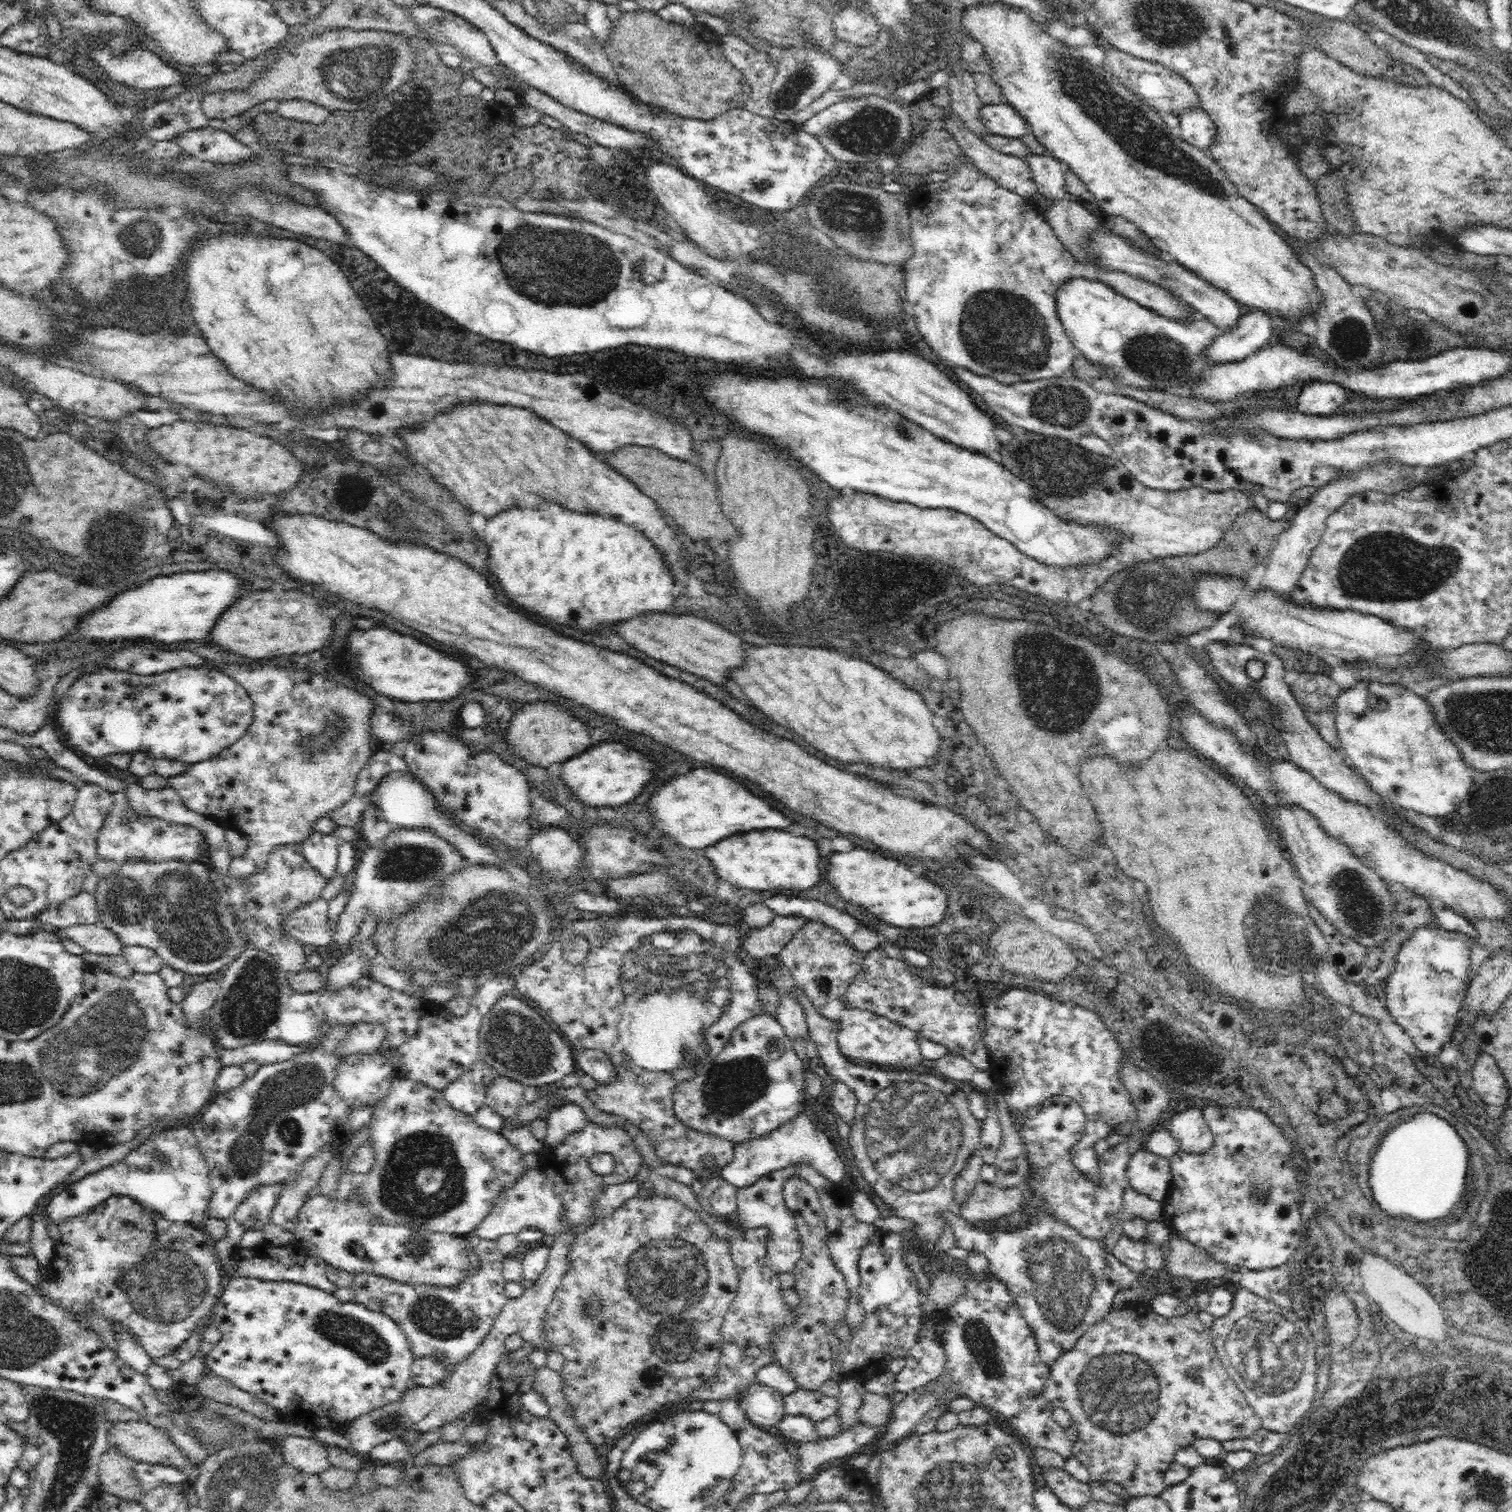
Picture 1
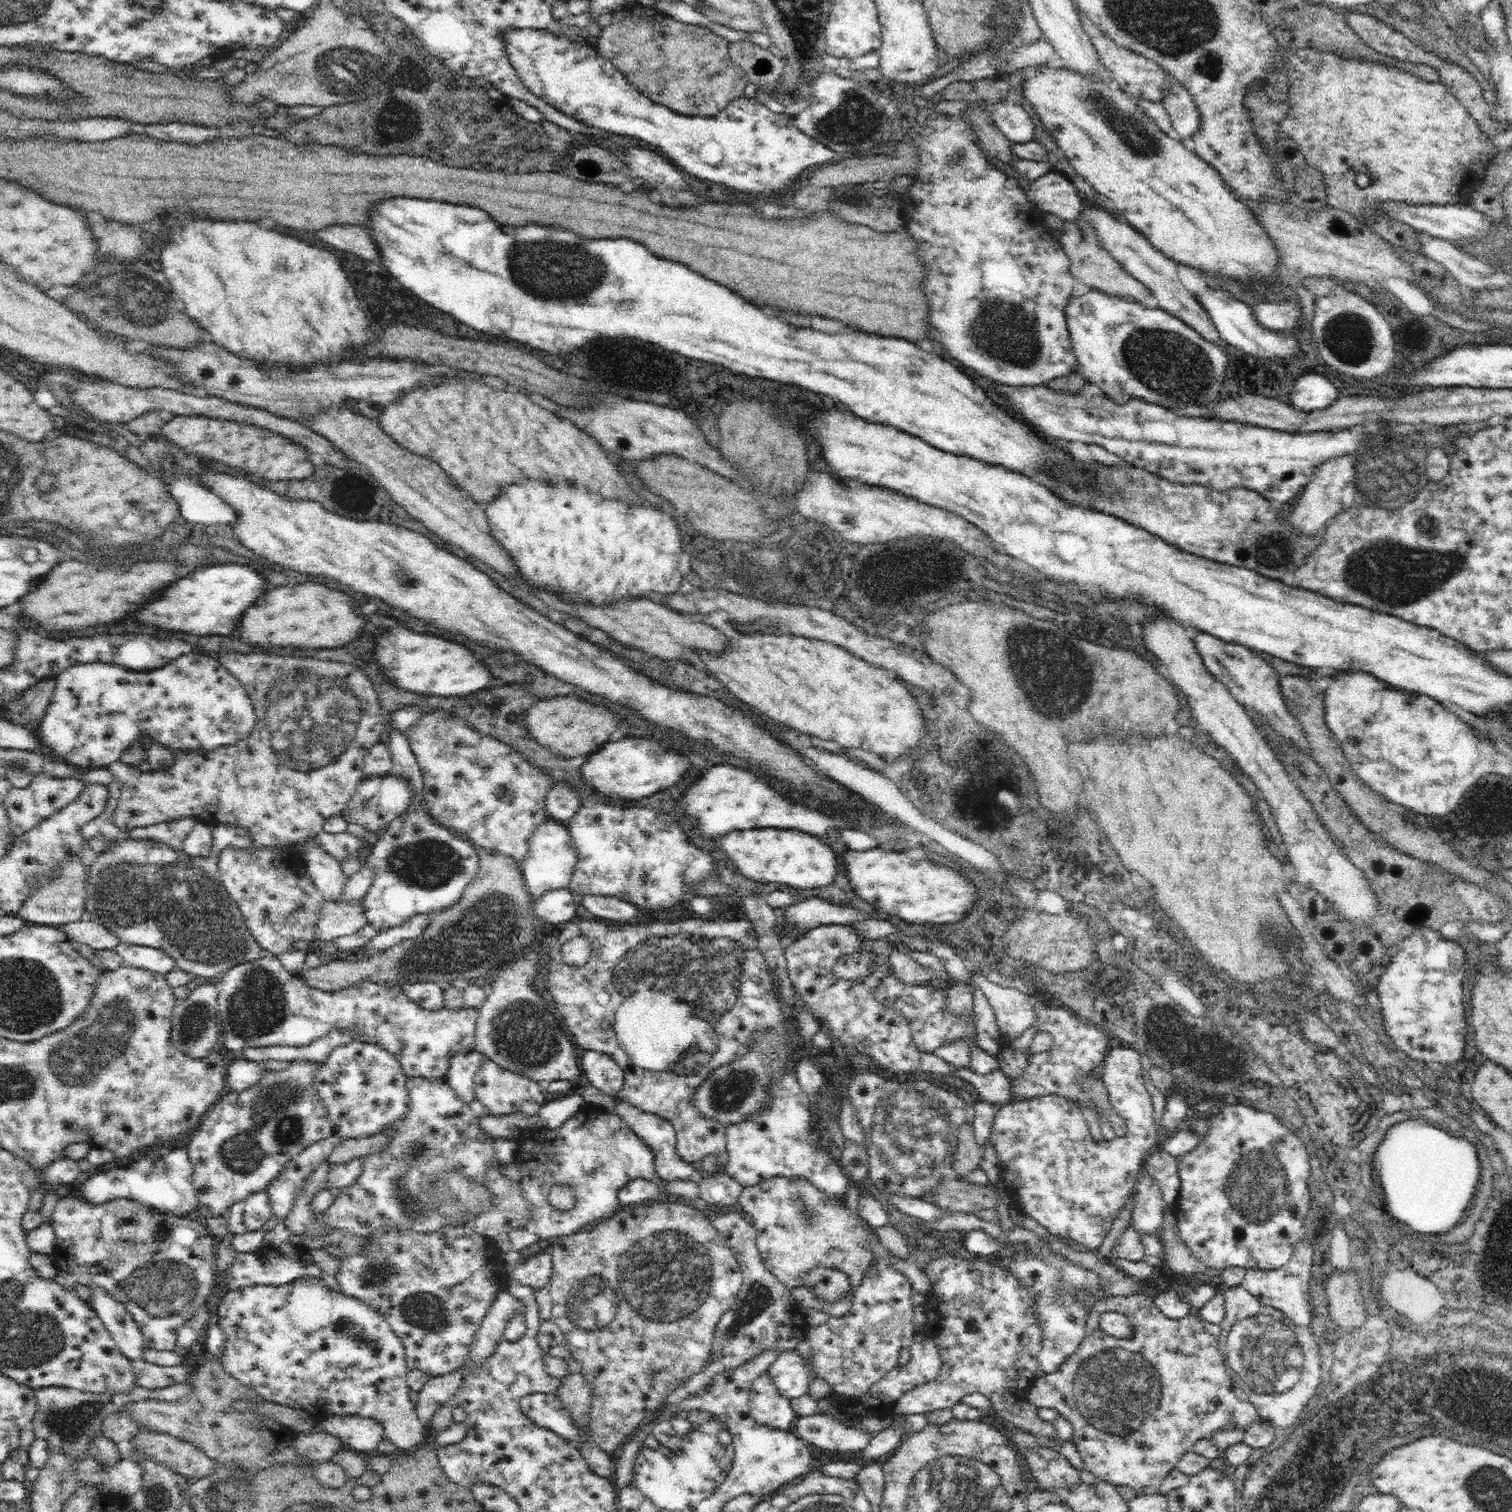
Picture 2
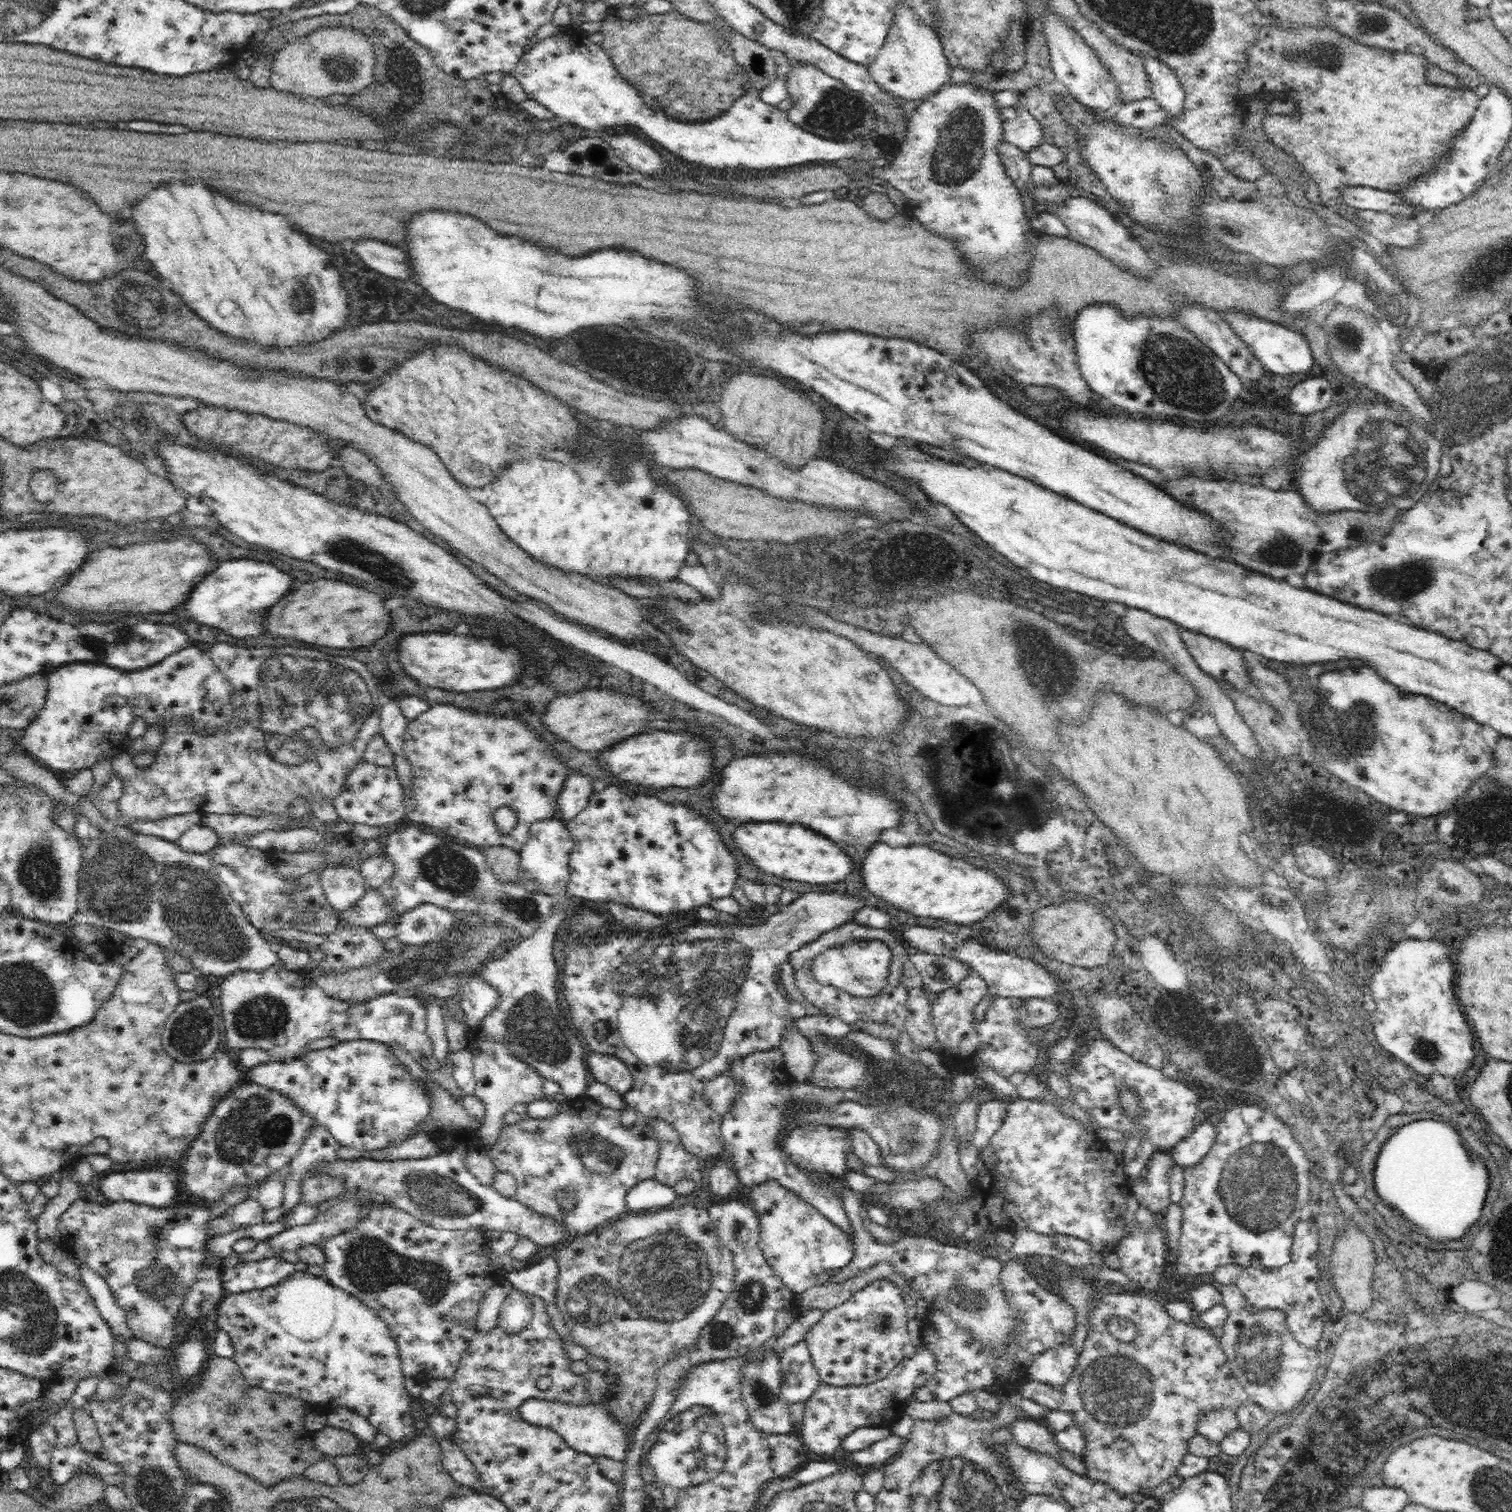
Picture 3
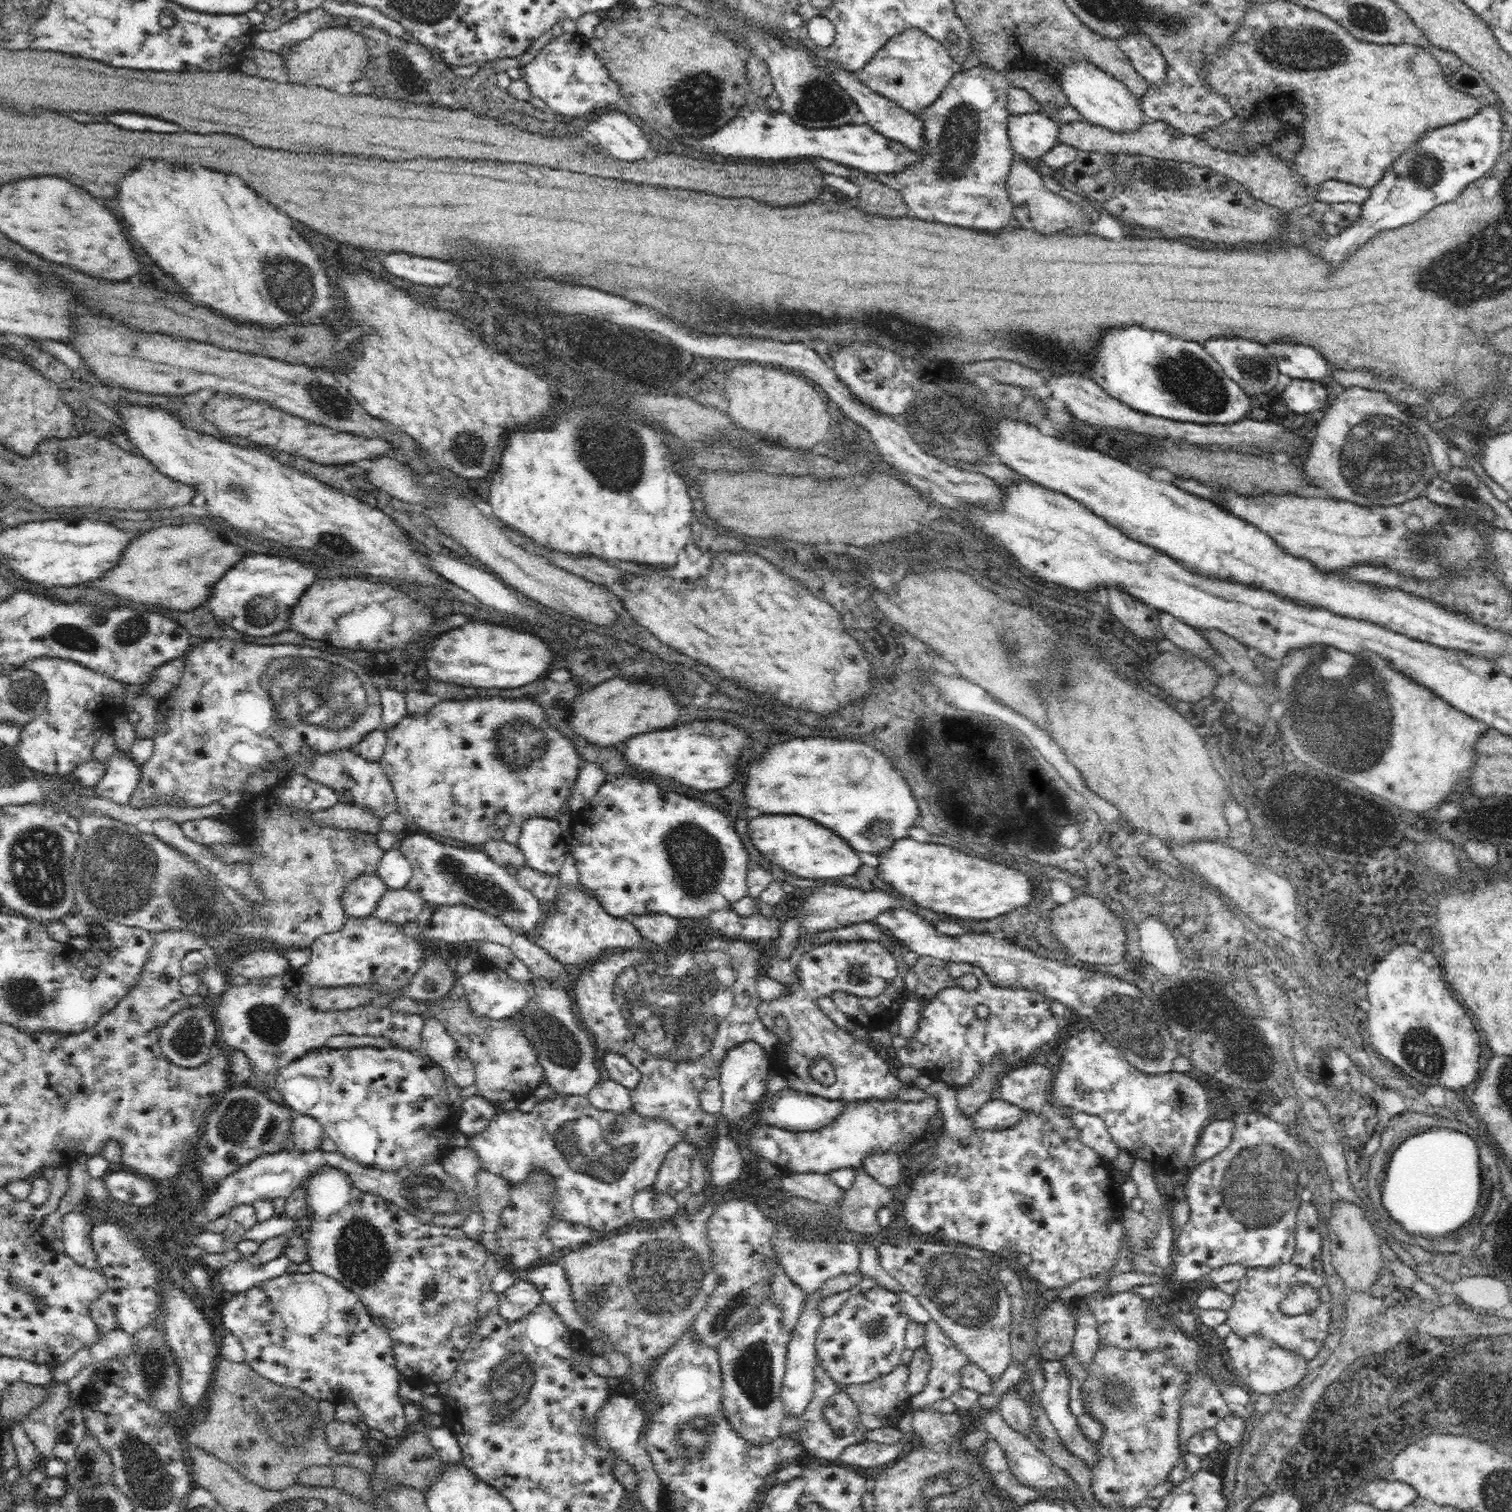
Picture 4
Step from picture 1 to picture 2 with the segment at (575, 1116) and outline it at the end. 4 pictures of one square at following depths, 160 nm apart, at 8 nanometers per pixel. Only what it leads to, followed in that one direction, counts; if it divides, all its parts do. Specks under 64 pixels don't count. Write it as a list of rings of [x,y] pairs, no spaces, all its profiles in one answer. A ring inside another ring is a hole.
[[[568,1093],[561,1099],[543,1102],[539,1108],[539,1116],[546,1129],[559,1129],[569,1118],[579,1114],[585,1101],[580,1095]]]

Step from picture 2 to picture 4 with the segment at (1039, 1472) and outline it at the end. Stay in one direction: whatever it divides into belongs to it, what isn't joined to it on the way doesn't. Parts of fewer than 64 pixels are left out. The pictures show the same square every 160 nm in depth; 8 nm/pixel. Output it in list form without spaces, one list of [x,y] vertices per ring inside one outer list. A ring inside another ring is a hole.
[[[1009,1392],[998,1404],[999,1412],[1006,1425],[1020,1435],[1030,1436],[1034,1431],[1036,1418],[1032,1415],[1031,1406],[1023,1394]]]

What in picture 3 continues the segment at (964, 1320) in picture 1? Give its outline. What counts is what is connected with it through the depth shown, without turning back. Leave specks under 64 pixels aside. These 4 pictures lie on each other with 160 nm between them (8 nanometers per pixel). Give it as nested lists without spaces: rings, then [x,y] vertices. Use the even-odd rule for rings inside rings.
[[[1016,1258],[1003,1266],[998,1287],[1005,1297],[1012,1319],[1006,1338],[998,1344],[988,1343],[988,1339],[980,1339],[971,1327],[956,1323],[947,1308],[936,1308],[940,1318],[932,1320],[932,1324],[936,1326],[938,1336],[923,1336],[923,1342],[934,1350],[938,1370],[913,1392],[907,1402],[948,1403],[952,1398],[982,1389],[997,1395],[1016,1394],[1019,1386],[1028,1380],[1035,1359],[1062,1340],[1066,1331],[1075,1330],[1073,1309],[1061,1302],[1058,1296],[1044,1290]]]

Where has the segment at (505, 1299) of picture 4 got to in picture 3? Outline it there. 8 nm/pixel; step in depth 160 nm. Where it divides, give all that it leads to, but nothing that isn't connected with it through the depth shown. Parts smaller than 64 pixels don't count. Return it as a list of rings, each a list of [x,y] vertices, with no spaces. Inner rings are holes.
[[[520,1290],[510,1294],[499,1314],[499,1326],[506,1334],[519,1334],[530,1325],[533,1311],[530,1302]]]

